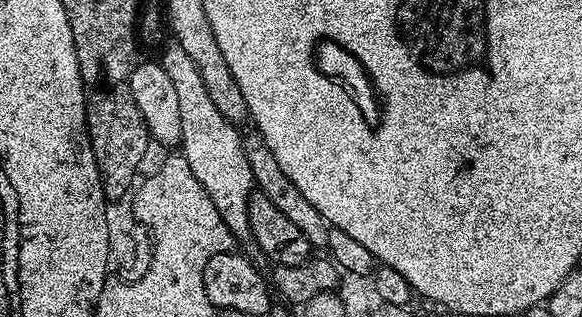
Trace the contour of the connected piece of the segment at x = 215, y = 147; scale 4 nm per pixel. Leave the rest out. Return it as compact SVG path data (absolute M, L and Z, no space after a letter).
M176 42L171 43L163 56L160 57L162 68L167 71L175 87L176 98L179 99L181 145L180 154L188 162L196 180L204 186L205 192L212 198L216 210L220 211L237 241L250 240L248 226L247 202L254 190L249 160L246 156L246 146L242 142L239 129L227 122L220 110L213 105L208 90L204 87L204 80L196 70L192 58L185 53L184 48Z

